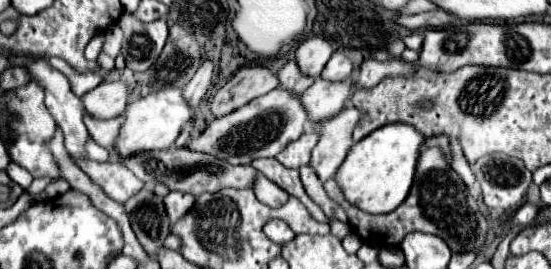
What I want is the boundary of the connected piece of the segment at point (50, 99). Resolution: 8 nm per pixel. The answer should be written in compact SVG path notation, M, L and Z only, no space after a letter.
M30 55L30 59L32 59L32 63L28 65L28 73L46 89L46 107L48 107L50 115L54 117L54 121L58 123L58 127L62 129L62 133L64 133L64 145L66 145L68 155L70 155L72 159L88 159L88 157L86 157L86 141L88 141L90 135L88 135L86 125L84 125L84 121L82 121L82 115L84 115L84 105L82 105L82 101L72 93L68 79L66 79L62 73L58 73L56 69L52 69L52 67L46 63L44 57L32 57L32 55Z

